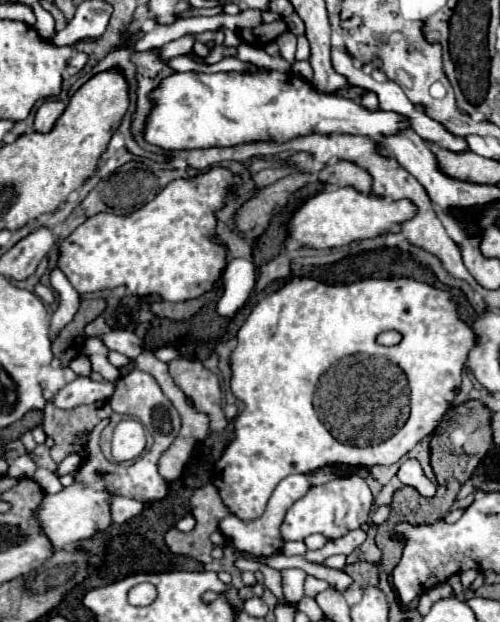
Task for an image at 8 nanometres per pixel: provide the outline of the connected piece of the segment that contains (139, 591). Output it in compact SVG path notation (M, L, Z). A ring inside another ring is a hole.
M144 582L144 584L134 586L134 588L128 592L128 600L130 600L130 604L134 604L134 606L148 606L148 604L152 604L152 602L156 600L156 594L158 594L156 586Z

